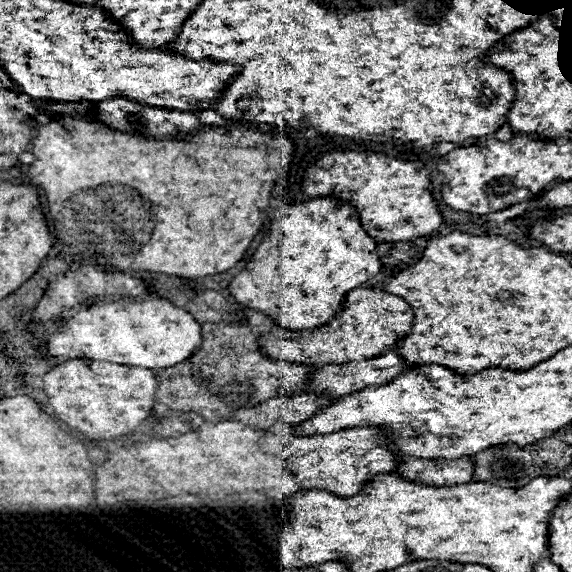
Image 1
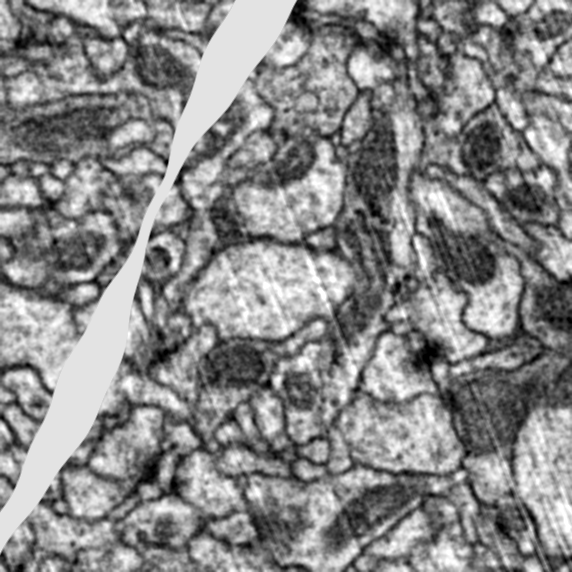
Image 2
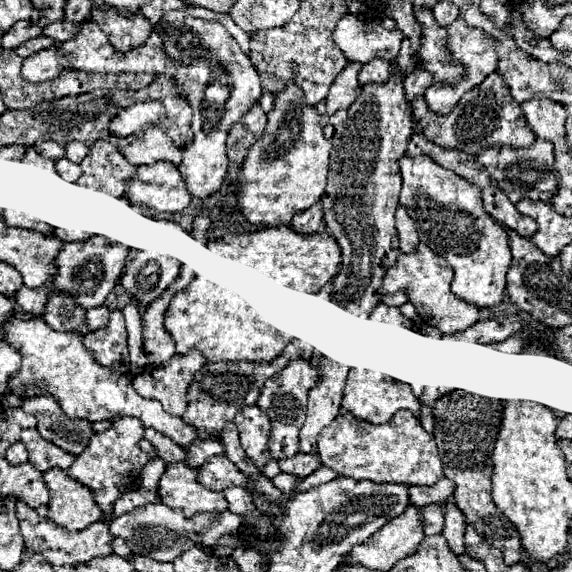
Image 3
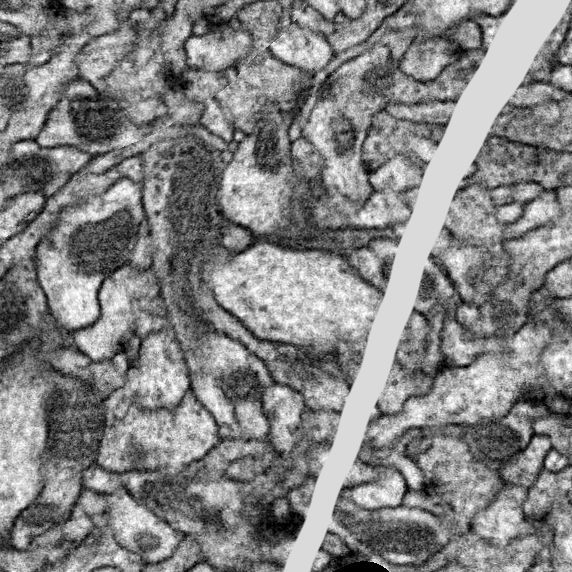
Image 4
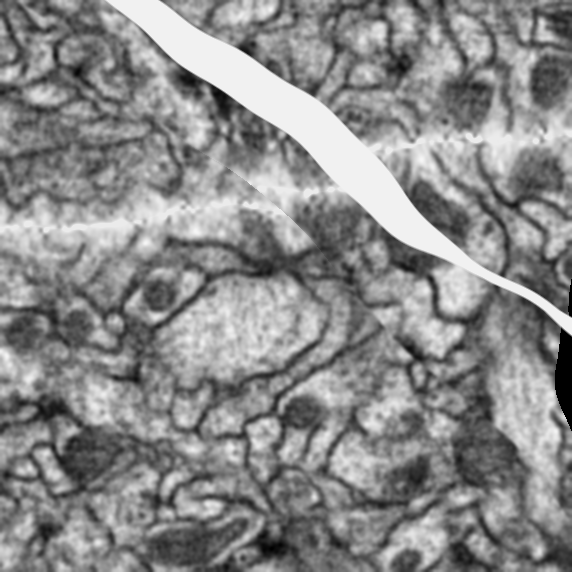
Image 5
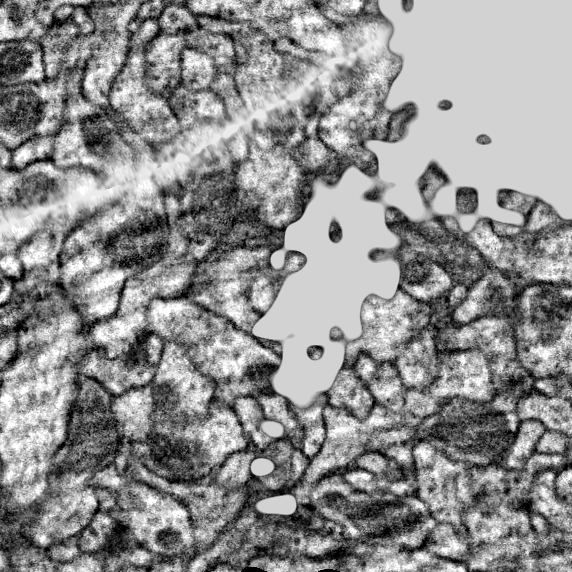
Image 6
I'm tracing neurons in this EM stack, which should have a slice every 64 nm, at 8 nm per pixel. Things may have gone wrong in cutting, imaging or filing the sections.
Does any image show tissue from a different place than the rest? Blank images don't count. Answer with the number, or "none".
1

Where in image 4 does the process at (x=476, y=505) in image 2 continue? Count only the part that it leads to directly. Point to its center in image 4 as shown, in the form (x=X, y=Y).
(x=75, y=528)

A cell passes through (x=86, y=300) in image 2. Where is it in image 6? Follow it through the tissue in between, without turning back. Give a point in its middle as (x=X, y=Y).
(x=456, y=295)

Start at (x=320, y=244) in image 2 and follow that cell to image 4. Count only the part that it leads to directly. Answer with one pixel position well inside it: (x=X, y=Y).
(x=236, y=238)

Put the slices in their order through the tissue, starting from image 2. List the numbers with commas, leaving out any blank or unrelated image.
2, 3, 4, 5, 6

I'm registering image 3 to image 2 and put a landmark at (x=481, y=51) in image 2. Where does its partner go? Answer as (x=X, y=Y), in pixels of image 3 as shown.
(x=484, y=22)

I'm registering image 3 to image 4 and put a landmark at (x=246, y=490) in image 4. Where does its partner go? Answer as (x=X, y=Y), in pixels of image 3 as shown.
(x=292, y=502)

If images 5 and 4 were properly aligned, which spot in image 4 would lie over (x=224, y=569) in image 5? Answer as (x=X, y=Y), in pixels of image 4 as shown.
(x=352, y=556)

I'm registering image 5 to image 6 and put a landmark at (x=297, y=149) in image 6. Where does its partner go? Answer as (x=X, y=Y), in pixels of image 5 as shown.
(x=238, y=150)

